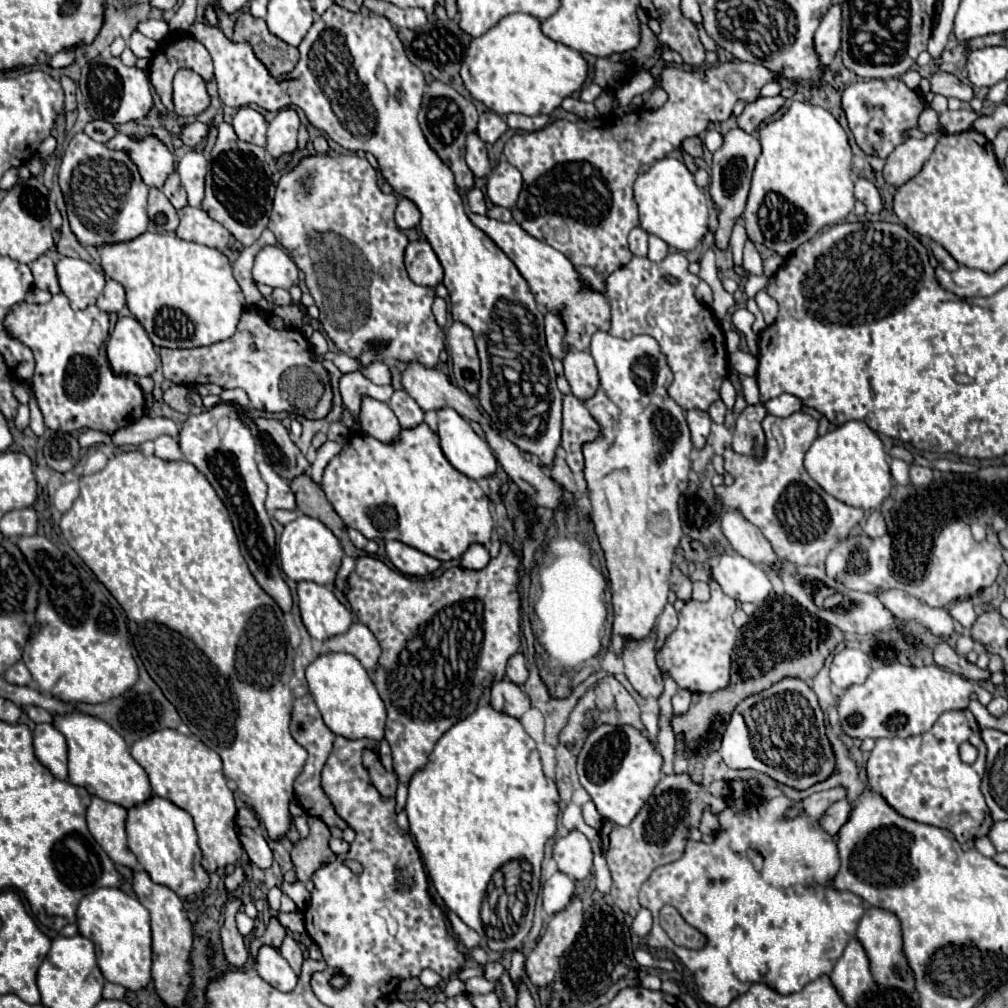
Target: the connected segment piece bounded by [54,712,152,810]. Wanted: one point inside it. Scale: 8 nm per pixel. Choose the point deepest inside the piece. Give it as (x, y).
(98, 759)

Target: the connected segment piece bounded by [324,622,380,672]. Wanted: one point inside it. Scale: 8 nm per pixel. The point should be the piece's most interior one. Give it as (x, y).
(359, 641)

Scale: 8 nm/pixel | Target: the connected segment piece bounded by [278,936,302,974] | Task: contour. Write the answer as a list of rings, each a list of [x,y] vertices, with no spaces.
[[[286,936],[286,938],[284,938],[284,942],[282,942],[282,946],[280,946],[278,950],[280,950],[280,954],[282,954],[290,964],[292,964],[294,972],[296,972],[296,974],[300,974],[302,950],[300,950],[300,946],[296,944],[296,940],[294,940],[294,938],[290,938],[290,936]]]

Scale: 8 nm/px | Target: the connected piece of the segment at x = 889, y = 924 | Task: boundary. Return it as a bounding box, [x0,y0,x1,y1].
[856,906,914,992]

